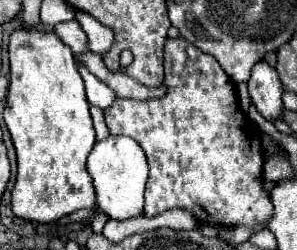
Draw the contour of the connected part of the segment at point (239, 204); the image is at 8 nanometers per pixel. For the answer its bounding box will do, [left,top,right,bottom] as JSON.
[104,37,272,227]

